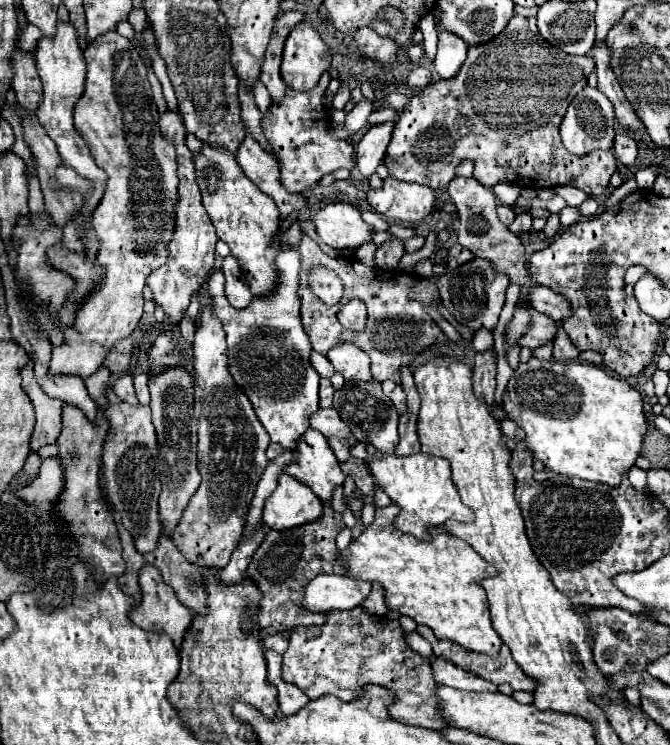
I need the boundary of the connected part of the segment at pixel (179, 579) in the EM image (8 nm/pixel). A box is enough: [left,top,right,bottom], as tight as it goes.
[144,535,206,615]

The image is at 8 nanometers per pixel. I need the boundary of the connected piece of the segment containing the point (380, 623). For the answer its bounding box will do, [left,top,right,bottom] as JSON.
[282,607,446,729]

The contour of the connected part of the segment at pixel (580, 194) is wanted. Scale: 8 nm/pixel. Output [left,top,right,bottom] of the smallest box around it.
[554,185,588,207]

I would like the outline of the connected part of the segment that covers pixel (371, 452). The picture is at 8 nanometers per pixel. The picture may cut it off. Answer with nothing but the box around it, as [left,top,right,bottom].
[352,443,376,461]

